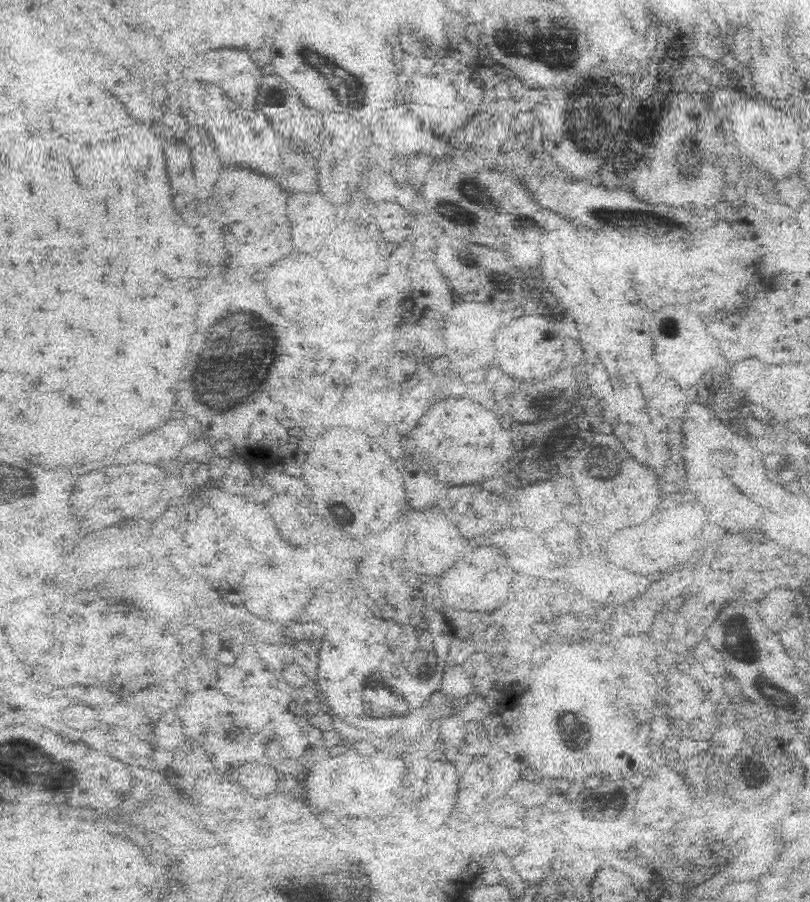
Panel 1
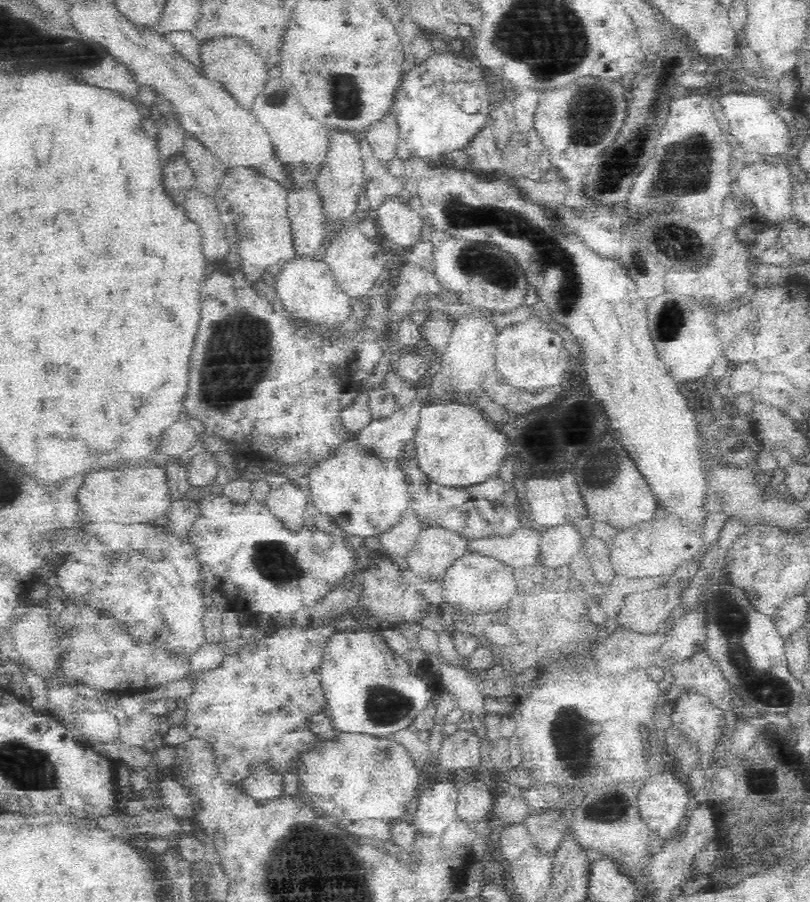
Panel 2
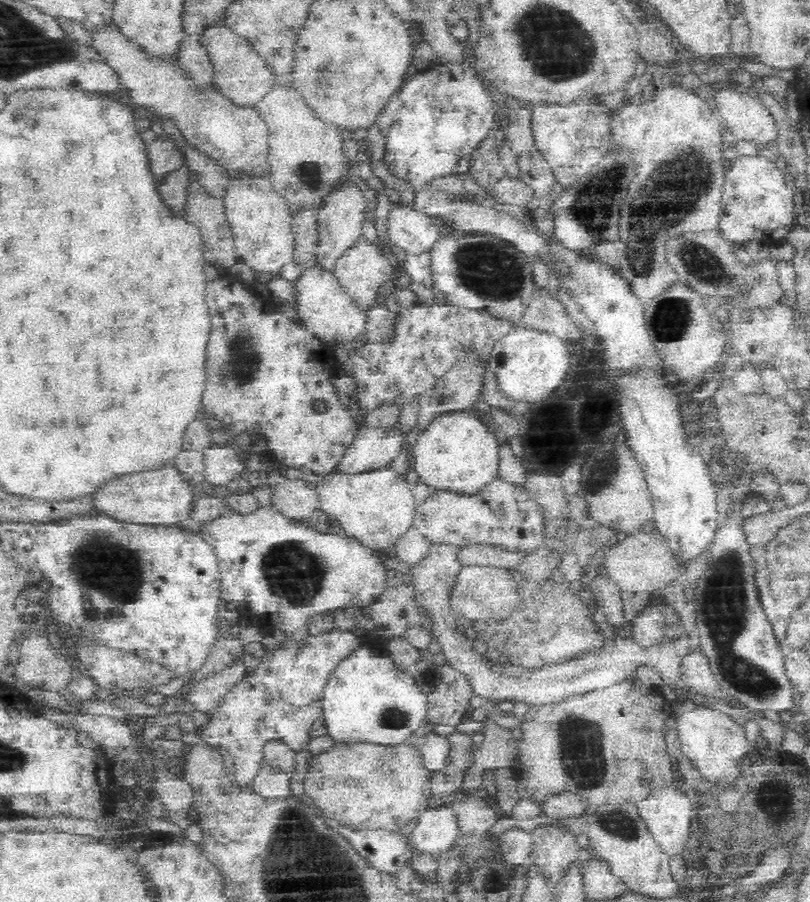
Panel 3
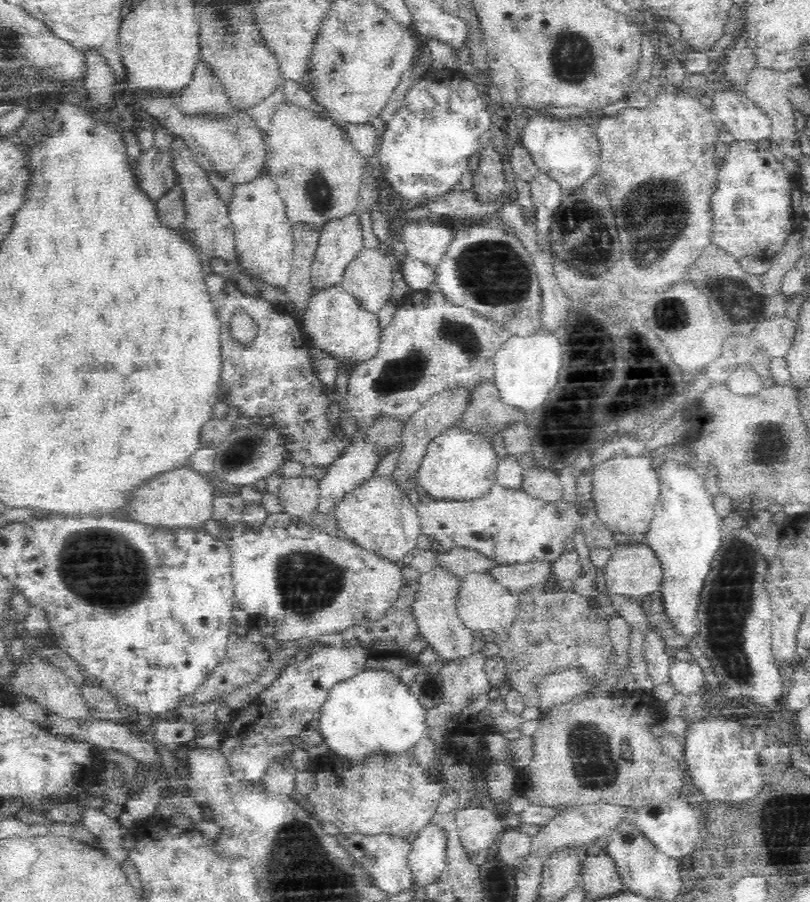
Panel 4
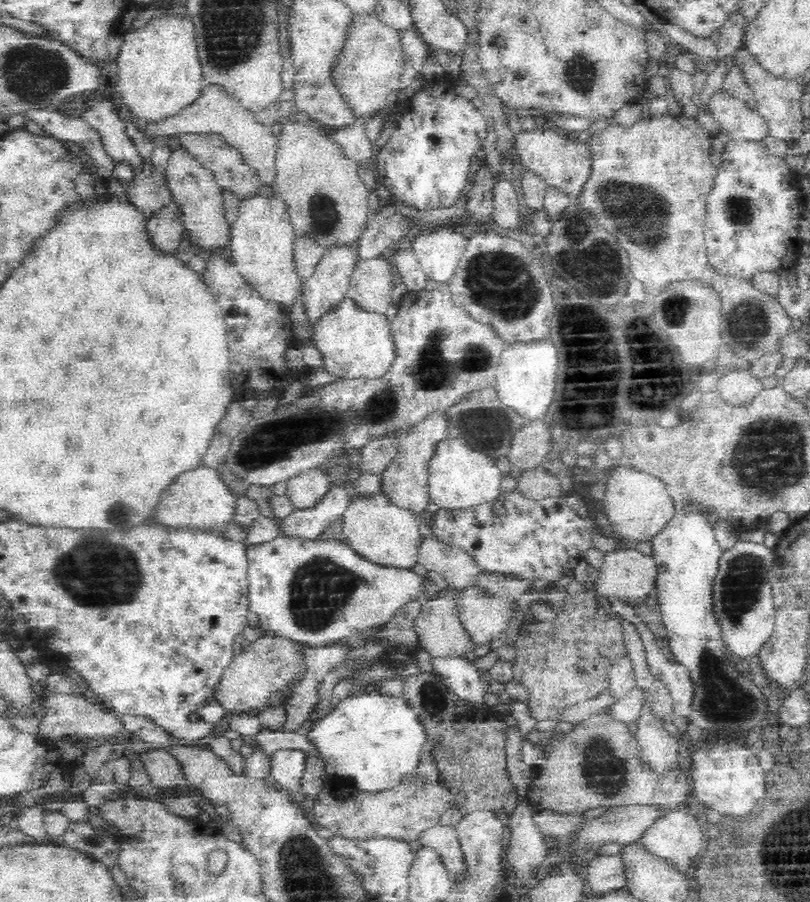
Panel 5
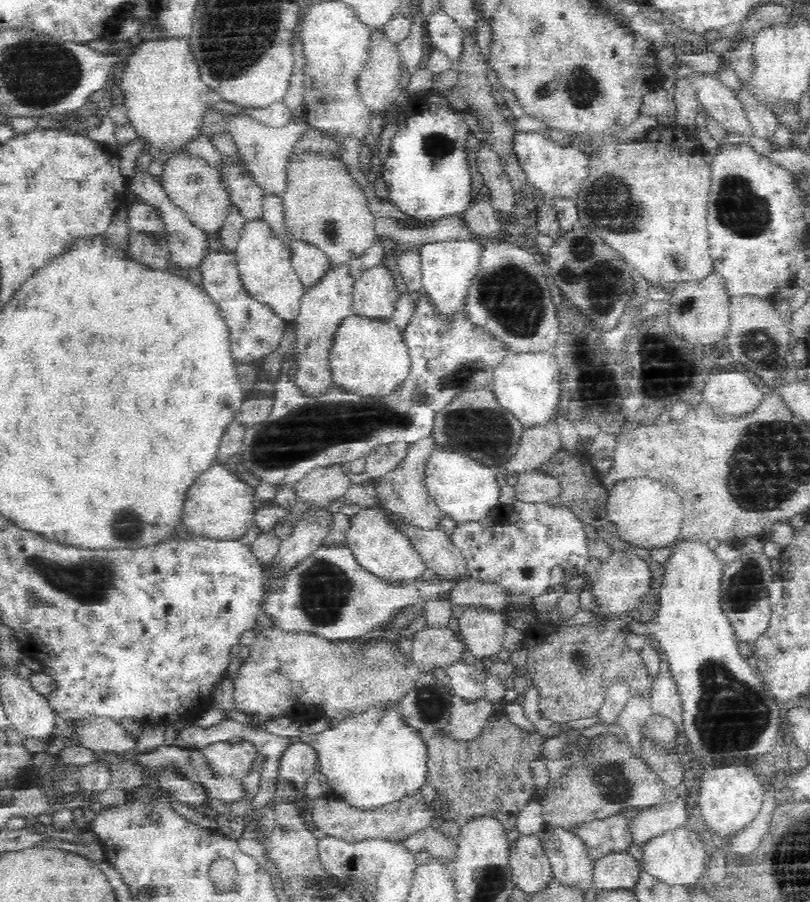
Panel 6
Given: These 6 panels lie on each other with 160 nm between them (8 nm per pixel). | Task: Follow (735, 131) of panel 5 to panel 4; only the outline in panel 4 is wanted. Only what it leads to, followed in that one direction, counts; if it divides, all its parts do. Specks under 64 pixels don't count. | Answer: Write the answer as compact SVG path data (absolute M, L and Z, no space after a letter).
M732 88L712 93L712 111L716 120L724 126L736 141L757 143L759 140L768 140L772 136L772 123L770 117L760 110L760 107L749 100L744 93L740 94Z

